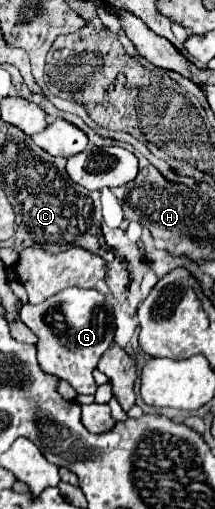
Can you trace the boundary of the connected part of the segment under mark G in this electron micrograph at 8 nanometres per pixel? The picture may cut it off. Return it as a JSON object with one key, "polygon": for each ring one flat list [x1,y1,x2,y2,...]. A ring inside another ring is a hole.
{"polygon":[[69,287,43,303,23,305,19,317,39,337,37,361,41,371,65,379,77,393,95,395,97,385,91,373,107,347,113,345,115,335,115,317,107,295,97,289]]}

